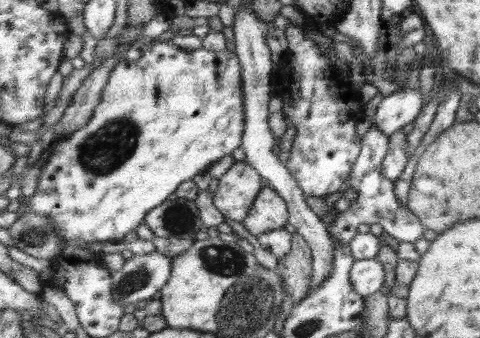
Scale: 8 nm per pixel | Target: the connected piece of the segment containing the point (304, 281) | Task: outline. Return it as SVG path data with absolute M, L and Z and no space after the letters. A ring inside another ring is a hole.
M294 232L290 253L278 261L278 269L284 276L284 284L292 302L300 302L306 298L312 277L314 254L310 246L299 233Z

